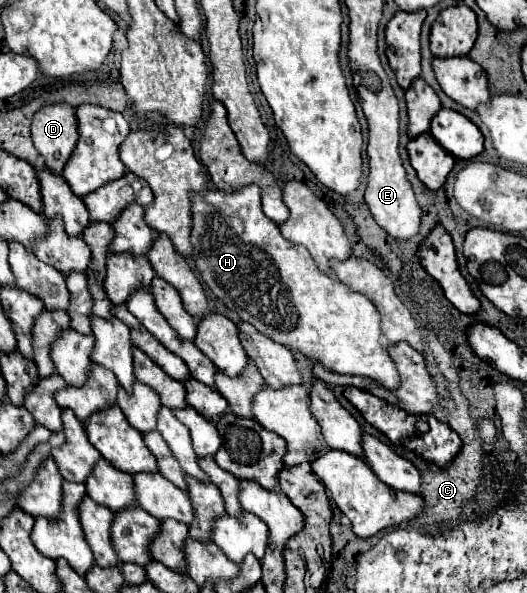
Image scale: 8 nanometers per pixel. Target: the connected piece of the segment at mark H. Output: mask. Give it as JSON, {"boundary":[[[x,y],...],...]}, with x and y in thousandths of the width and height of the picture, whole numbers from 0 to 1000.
{"boundary":[[[465,312],[446,322],[416,322],[389,315],[385,322],[362,322],[362,413],[366,440],[381,470],[419,504],[438,524],[446,524],[461,541],[476,545],[491,562],[514,568],[518,575],[567,589],[583,602],[613,612],[624,626],[655,632],[689,632],[719,642],[734,656],[757,649],[757,629],[723,578],[719,528],[712,514],[685,494],[670,491],[655,477],[617,464],[590,440],[590,430],[575,413],[545,406],[529,383],[507,369],[495,356],[491,315]]]}

